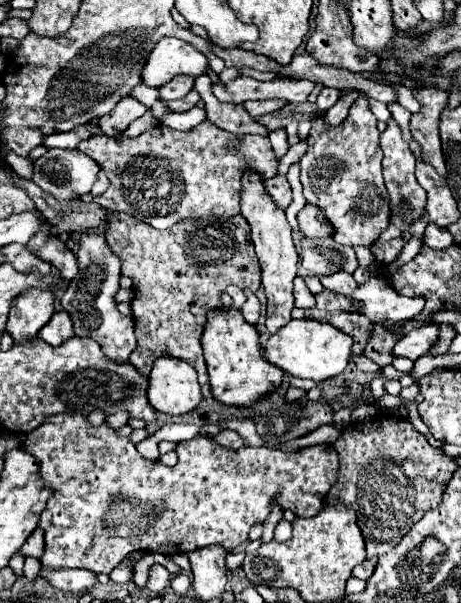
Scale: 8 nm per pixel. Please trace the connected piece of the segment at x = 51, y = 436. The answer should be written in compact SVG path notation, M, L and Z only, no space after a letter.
M81 413L49 417L41 429L25 435L23 449L39 459L39 477L53 489L53 497L47 501L39 521L39 527L45 531L45 553L39 561L43 571L83 567L109 575L127 553L137 549L175 555L219 545L233 551L247 541L253 523L265 521L271 497L279 495L279 505L291 509L297 517L313 517L325 505L325 497L337 483L339 473L339 455L333 445L313 445L295 455L285 455L267 447L229 449L209 435L195 435L191 441L177 443L177 465L165 467L159 461L143 459L129 439L117 437L107 425L91 427Z

